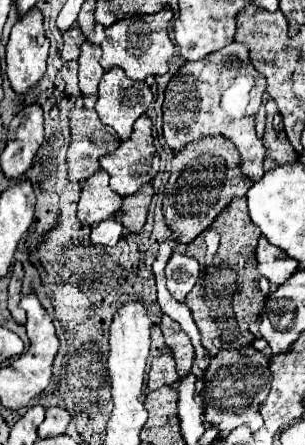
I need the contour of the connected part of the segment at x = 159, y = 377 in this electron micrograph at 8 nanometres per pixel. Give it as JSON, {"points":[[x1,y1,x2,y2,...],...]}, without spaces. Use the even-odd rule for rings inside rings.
{"points":[[163,353,155,357,151,363,151,371,147,375,147,389,155,391,161,387,171,387,177,381,179,381,179,375,177,375,175,359,171,357,171,353]]}

